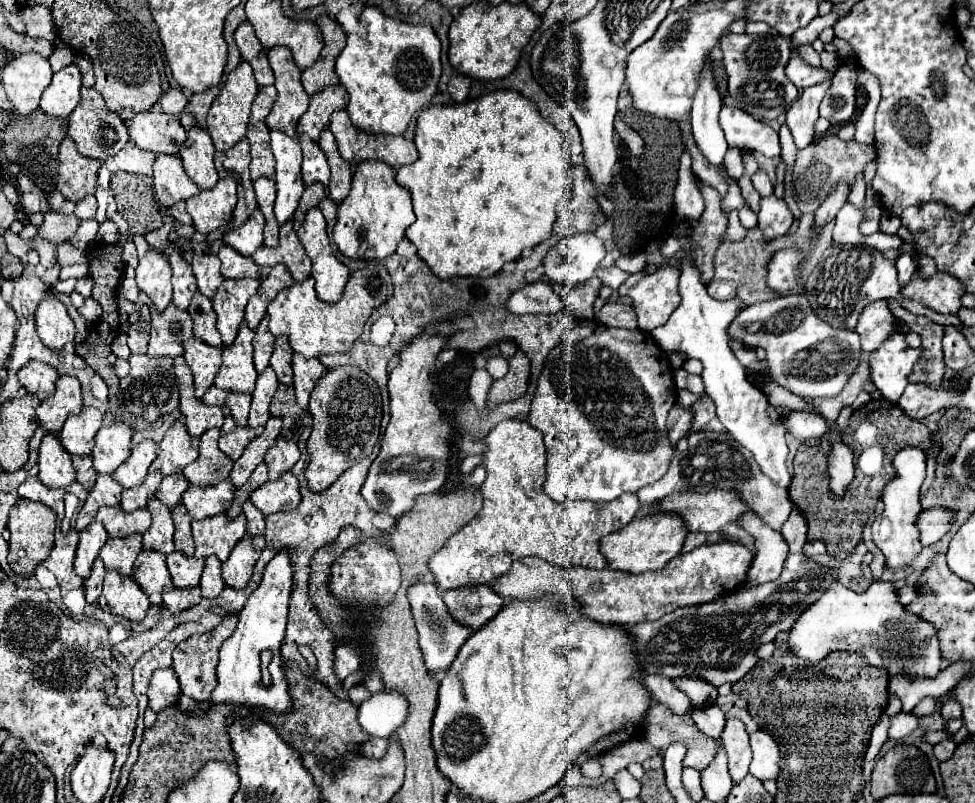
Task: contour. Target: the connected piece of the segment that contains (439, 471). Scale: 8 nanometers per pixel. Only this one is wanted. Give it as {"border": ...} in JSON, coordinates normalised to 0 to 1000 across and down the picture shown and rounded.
{"border":[[[432,413],[411,433],[407,453],[399,463],[401,528],[393,540],[391,563],[383,573],[376,598],[370,605],[370,618],[385,638],[397,638],[403,645],[409,645],[422,633],[426,618],[448,613],[458,595],[463,533],[452,523],[452,513],[442,501],[442,466],[446,461],[446,446],[458,423],[461,416]]]}

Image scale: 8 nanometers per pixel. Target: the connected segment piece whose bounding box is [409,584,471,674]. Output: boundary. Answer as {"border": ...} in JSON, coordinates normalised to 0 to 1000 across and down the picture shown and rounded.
{"border":[[[426,727],[426,730],[422,730],[419,732],[419,750],[424,755],[424,767],[428,772],[428,785],[430,785],[430,802],[432,802],[440,837],[448,839],[452,834],[458,834],[483,787],[477,780],[469,777],[461,767],[456,750],[452,747],[452,742],[448,742],[446,727]]]}

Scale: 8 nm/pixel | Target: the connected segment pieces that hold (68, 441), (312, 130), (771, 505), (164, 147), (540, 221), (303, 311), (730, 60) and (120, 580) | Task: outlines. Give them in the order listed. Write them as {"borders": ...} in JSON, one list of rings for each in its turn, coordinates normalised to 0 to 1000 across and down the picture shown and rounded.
{"borders":[[[[85,506],[81,516],[69,521],[65,535],[61,538],[63,553],[71,565],[93,565],[95,545],[106,528],[106,516],[99,508]]],[[[346,105],[346,107],[335,107],[333,112],[327,112],[325,117],[319,120],[317,134],[315,139],[309,144],[305,164],[307,167],[315,167],[321,174],[327,174],[327,167],[331,159],[337,157],[337,144],[344,137],[350,137],[352,132],[356,132],[358,122],[356,122],[356,112]]],[[[719,535],[719,538],[709,540],[705,548],[707,548],[707,558],[705,558],[703,563],[692,563],[692,568],[690,568],[690,573],[688,573],[688,580],[686,580],[686,588],[684,588],[678,598],[674,598],[674,600],[670,600],[670,603],[666,603],[666,605],[662,605],[662,608],[657,608],[657,610],[653,613],[655,628],[657,628],[659,633],[674,633],[674,628],[676,628],[682,618],[686,618],[686,615],[690,615],[690,613],[727,613],[727,610],[731,610],[731,608],[752,608],[752,610],[756,610],[756,613],[762,615],[762,620],[766,623],[766,628],[770,630],[770,635],[772,635],[787,655],[791,655],[793,660],[799,660],[799,658],[801,658],[801,653],[807,648],[809,638],[813,635],[813,628],[809,625],[807,610],[801,608],[801,605],[797,605],[797,603],[793,603],[793,600],[778,585],[778,580],[774,578],[774,573],[772,573],[772,568],[770,568],[768,560],[764,560],[762,555],[758,555],[748,540],[737,540],[737,538],[721,538],[721,535]]],[[[145,139],[136,144],[132,167],[145,187],[155,187],[159,192],[182,192],[192,172],[184,147],[167,139]]],[[[510,112],[510,115],[497,117],[497,120],[487,122],[487,125],[477,125],[473,130],[454,130],[454,132],[446,130],[446,132],[440,132],[428,147],[426,179],[428,179],[428,187],[430,187],[428,202],[424,202],[419,207],[411,207],[407,212],[407,227],[411,227],[411,232],[422,237],[424,264],[428,269],[428,274],[415,286],[415,294],[428,306],[428,316],[440,329],[440,334],[442,334],[442,339],[446,344],[450,344],[454,349],[463,346],[463,344],[493,344],[493,346],[499,346],[499,344],[506,344],[518,326],[530,324],[538,309],[549,306],[545,315],[553,316],[545,318],[545,320],[553,321],[556,325],[562,311],[571,303],[568,289],[565,293],[565,284],[567,284],[567,276],[569,276],[569,259],[571,259],[573,249],[577,249],[582,242],[586,240],[584,234],[588,229],[588,224],[586,224],[588,209],[590,209],[592,202],[599,204],[598,184],[596,179],[596,182],[592,182],[592,186],[586,186],[582,173],[575,169],[575,164],[571,159],[567,159],[561,149],[555,147],[551,132],[545,125],[541,125],[538,120],[534,120],[528,112]]],[[[391,326],[376,329],[370,336],[364,336],[358,344],[358,351],[352,361],[352,369],[344,379],[333,379],[323,366],[323,349],[317,344],[311,351],[288,361],[282,374],[276,379],[276,411],[282,418],[292,416],[298,433],[313,446],[325,446],[329,441],[356,438],[360,428],[370,418],[370,411],[381,394],[381,389],[391,381],[403,366],[403,351],[397,334]]],[[[744,42],[739,47],[742,80],[748,97],[748,117],[754,132],[776,149],[789,152],[805,142],[817,125],[817,110],[805,95],[805,80],[811,67],[811,55],[799,42]]],[[[110,710],[106,725],[106,742],[110,745],[112,760],[130,772],[147,772],[153,760],[153,742],[141,730],[141,725],[132,717],[120,715],[118,710]]]]}

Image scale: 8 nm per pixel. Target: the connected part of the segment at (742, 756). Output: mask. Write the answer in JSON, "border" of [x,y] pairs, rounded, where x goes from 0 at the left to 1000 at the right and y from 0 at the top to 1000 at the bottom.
{"border":[[[748,894],[742,909],[742,929],[748,941],[748,961],[752,974],[760,974],[768,964],[768,949],[770,949],[770,929],[768,929],[768,914],[764,912],[764,904],[758,894]]]}

